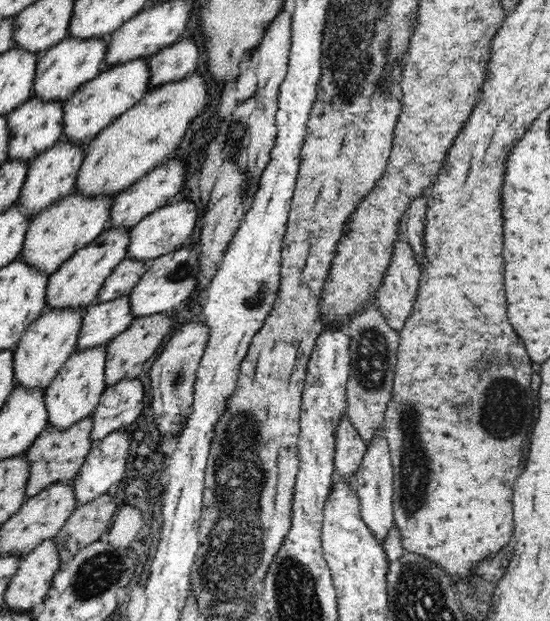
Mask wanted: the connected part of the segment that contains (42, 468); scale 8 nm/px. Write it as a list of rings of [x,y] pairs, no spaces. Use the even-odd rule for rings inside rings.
[[[90,415],[66,429],[60,429],[49,423],[40,432],[40,435],[26,451],[26,458],[32,464],[30,477],[28,477],[27,498],[38,495],[48,485],[72,482],[72,479],[78,475],[82,465],[84,465],[88,452],[92,449],[93,441],[90,435],[92,435],[93,427],[94,418]]]

